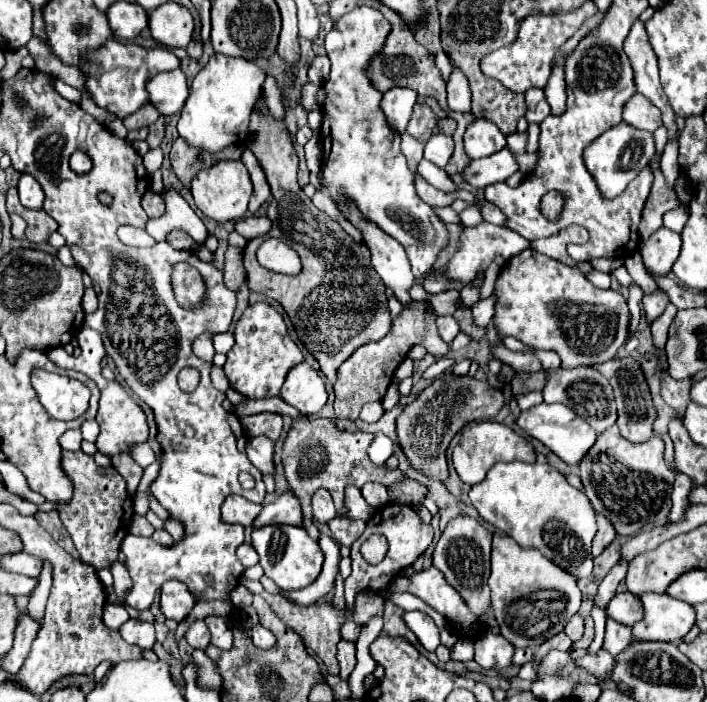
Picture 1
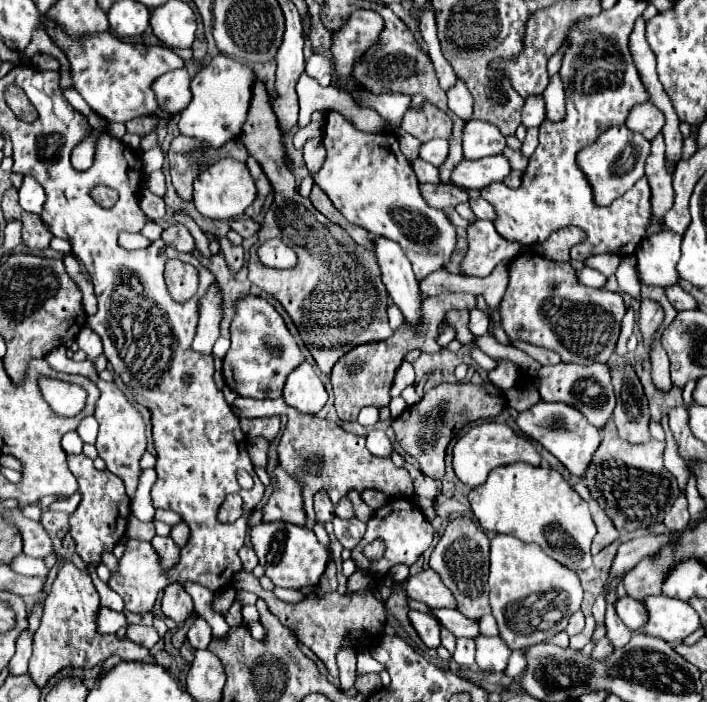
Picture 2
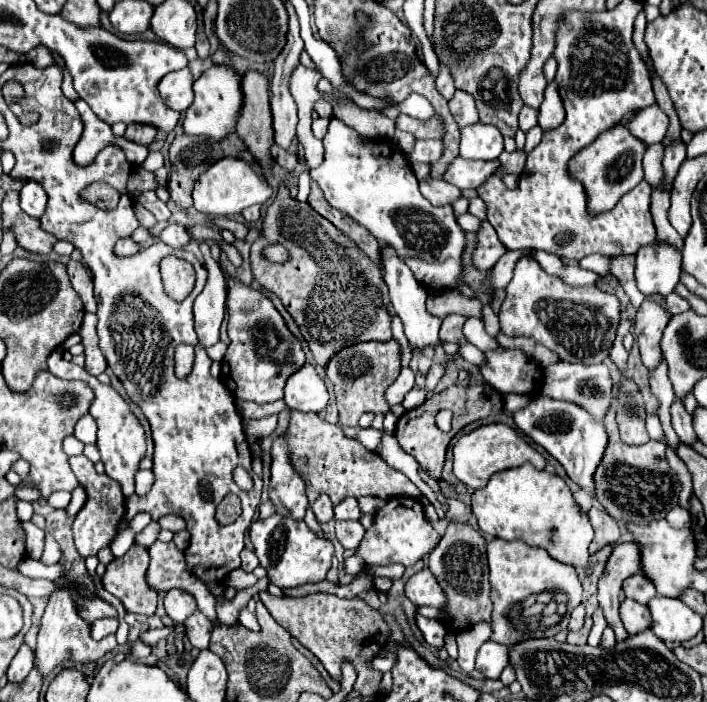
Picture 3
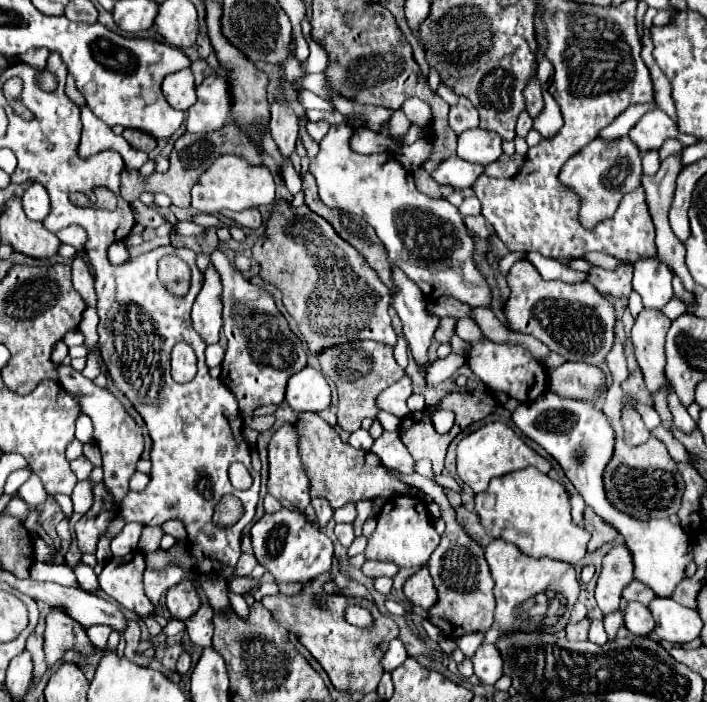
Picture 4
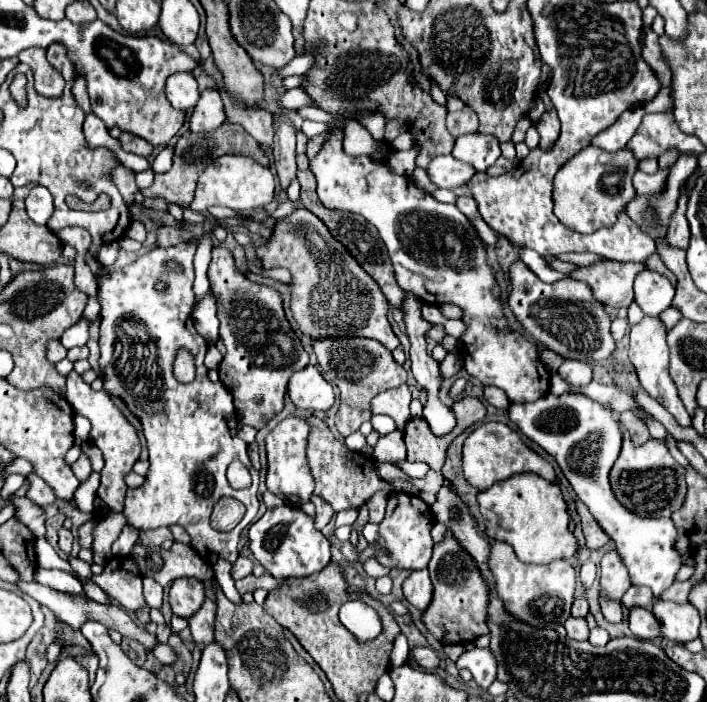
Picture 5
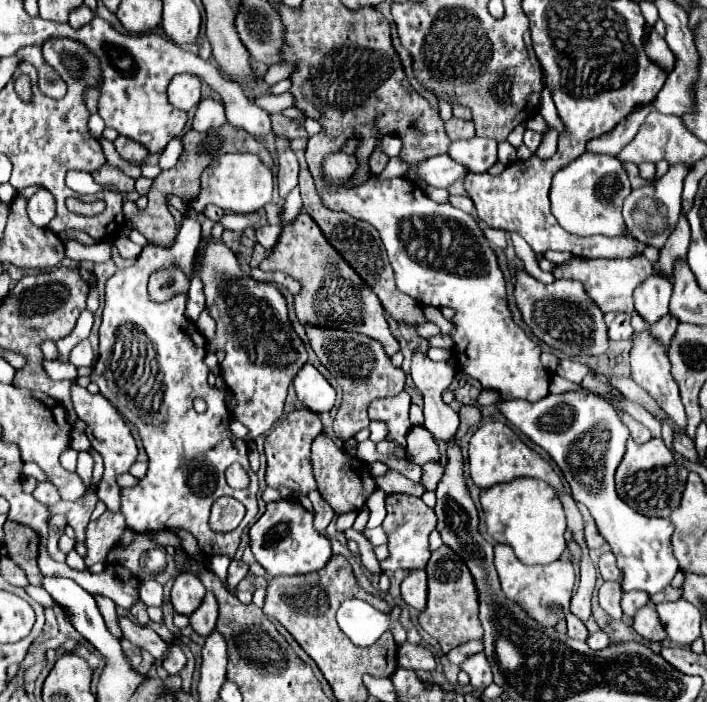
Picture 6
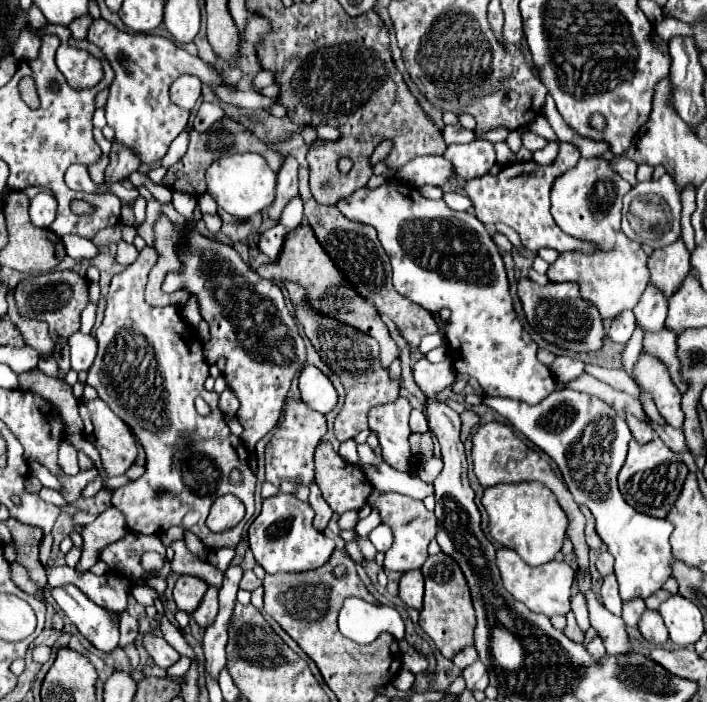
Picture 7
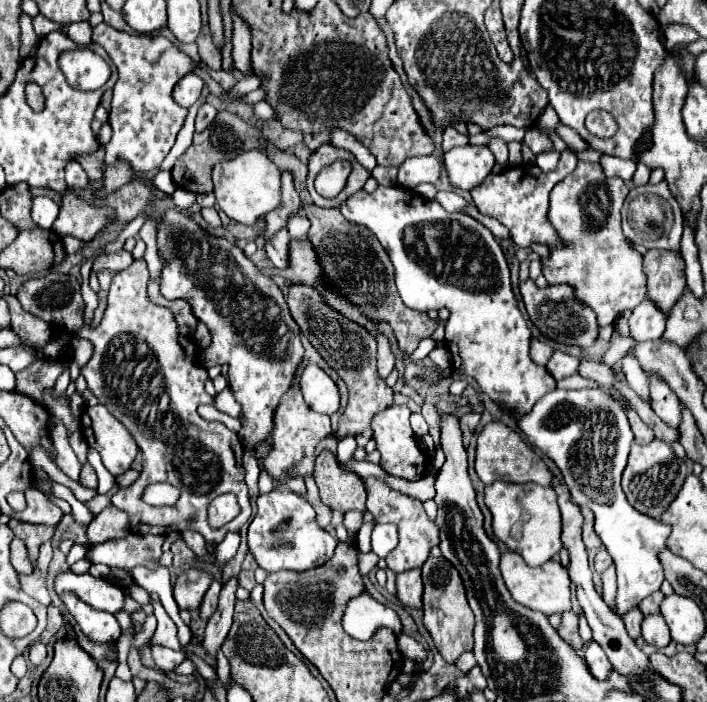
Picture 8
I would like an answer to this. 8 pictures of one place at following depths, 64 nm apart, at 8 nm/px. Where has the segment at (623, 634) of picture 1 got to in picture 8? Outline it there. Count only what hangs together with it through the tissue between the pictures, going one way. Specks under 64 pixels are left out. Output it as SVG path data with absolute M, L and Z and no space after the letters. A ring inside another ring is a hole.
M602 548L598 554L596 554L596 558L594 558L594 568L602 574L606 568L610 568L612 566L612 558L608 556L608 552Z

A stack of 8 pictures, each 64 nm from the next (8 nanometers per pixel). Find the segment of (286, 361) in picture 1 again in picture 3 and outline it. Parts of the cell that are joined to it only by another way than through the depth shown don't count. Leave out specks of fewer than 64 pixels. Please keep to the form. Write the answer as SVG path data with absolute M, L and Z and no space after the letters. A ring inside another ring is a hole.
M238 280L228 282L228 336L230 346L222 360L222 382L238 400L274 402L284 396L284 384L304 364L300 342L290 334L284 318L262 292Z

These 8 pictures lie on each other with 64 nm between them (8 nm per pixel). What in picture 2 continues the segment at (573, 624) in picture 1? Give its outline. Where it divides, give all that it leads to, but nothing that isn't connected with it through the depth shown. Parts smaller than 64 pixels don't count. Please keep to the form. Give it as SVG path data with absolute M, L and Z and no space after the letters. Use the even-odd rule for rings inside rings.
M576 612L576 614L570 618L570 624L568 624L566 632L568 632L568 636L576 636L576 634L582 632L582 628L584 628L584 616L582 616L582 612Z

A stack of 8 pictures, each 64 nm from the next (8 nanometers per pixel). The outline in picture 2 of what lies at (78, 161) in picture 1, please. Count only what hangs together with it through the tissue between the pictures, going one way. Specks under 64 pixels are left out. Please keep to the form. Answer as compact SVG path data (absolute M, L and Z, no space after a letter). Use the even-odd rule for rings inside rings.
M94 136L86 138L84 142L80 142L74 150L72 150L72 166L80 172L88 170L92 166L92 158L94 158Z

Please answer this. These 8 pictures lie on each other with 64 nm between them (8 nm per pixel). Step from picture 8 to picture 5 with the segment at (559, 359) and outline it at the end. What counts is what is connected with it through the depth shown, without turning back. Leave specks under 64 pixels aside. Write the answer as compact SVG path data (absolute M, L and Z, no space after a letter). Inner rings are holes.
M566 360L560 366L558 374L562 376L564 382L568 382L570 386L576 386L576 388L588 386L592 382L592 378L594 378L592 376L592 366L586 364L586 362L576 362L576 360Z

